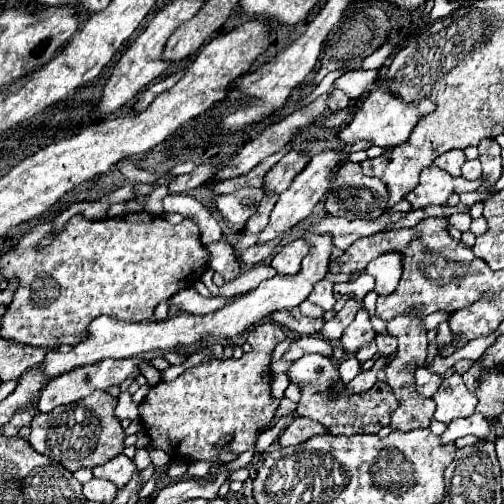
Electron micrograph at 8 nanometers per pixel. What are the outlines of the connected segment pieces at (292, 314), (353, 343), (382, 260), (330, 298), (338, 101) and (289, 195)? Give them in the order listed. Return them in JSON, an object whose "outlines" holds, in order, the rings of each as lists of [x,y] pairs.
{"outlines":[[[[298,307],[290,309],[290,311],[276,311],[276,315],[270,317],[274,323],[298,333],[298,335],[314,335],[320,333],[324,319],[314,319],[314,317],[306,317],[300,313]]],[[[366,309],[358,311],[356,319],[350,323],[350,327],[346,327],[340,343],[344,347],[344,351],[348,353],[356,353],[362,345],[370,343],[376,337],[376,331],[370,325],[370,315]]],[[[396,251],[384,253],[384,255],[376,257],[374,261],[370,261],[366,269],[376,269],[376,271],[370,271],[372,275],[376,273],[374,291],[378,295],[390,295],[390,293],[394,293],[400,277],[402,277],[402,255]]],[[[328,279],[318,281],[318,283],[314,285],[314,289],[312,289],[312,293],[310,293],[308,299],[310,299],[312,303],[320,305],[324,311],[330,311],[330,309],[334,307],[334,303],[336,303],[336,299],[334,299],[334,295],[332,295],[332,283],[330,283]]],[[[340,89],[332,91],[332,95],[328,97],[328,107],[330,107],[330,111],[338,111],[338,109],[342,109],[342,107],[348,107],[348,103],[350,103],[350,99],[348,99]]],[[[360,141],[360,143],[348,145],[348,147],[342,149],[342,151],[322,151],[322,153],[318,153],[318,155],[314,155],[314,157],[310,159],[310,163],[304,167],[304,171],[292,181],[290,189],[286,189],[286,191],[278,197],[278,203],[276,203],[276,207],[274,207],[272,213],[270,213],[270,223],[268,223],[268,227],[260,233],[258,243],[266,243],[266,241],[270,241],[270,239],[274,239],[274,237],[278,237],[278,235],[288,235],[288,233],[292,231],[292,227],[298,225],[300,221],[304,221],[304,219],[312,213],[314,205],[328,193],[328,189],[330,189],[330,179],[332,179],[332,175],[334,175],[334,169],[336,169],[340,163],[344,163],[350,153],[354,153],[354,151],[366,151],[370,145],[374,145],[374,143],[372,143],[372,141]]]]}

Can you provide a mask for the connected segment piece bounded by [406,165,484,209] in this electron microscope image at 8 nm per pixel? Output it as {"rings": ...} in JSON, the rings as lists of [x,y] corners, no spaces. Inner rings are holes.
{"rings":[[[430,165],[422,169],[420,173],[420,185],[406,195],[406,201],[412,205],[412,209],[422,209],[428,205],[444,205],[446,199],[452,195],[452,191],[468,193],[480,189],[484,177],[476,181],[466,181],[462,177],[450,177],[446,171]]]}

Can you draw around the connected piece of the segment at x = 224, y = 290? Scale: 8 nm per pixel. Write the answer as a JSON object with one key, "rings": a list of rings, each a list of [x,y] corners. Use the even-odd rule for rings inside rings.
{"rings":[[[258,263],[250,269],[244,269],[234,281],[222,285],[222,287],[216,287],[212,281],[213,273],[209,272],[209,268],[206,269],[207,272],[203,273],[200,280],[209,288],[214,296],[224,296],[224,297],[234,297],[234,295],[242,295],[242,293],[248,293],[252,289],[256,289],[262,281],[270,279],[276,275],[276,271],[268,265],[268,263]]]}

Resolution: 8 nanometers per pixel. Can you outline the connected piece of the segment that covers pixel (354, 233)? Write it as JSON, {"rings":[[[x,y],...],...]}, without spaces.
{"rings":[[[398,213],[398,215],[382,215],[380,219],[376,221],[364,221],[364,219],[358,219],[358,221],[348,221],[348,219],[340,219],[340,217],[324,217],[324,219],[316,219],[308,231],[316,233],[316,235],[330,235],[332,237],[332,243],[334,247],[346,251],[356,239],[360,237],[370,237],[378,231],[384,231],[390,223],[398,221],[400,217],[404,217],[404,213]]]}

